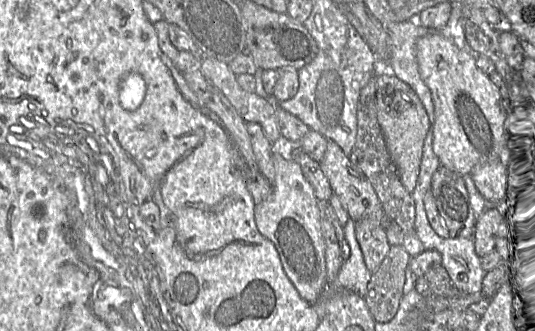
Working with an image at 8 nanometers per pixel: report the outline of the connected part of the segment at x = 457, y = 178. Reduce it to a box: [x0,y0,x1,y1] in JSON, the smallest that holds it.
[430,165,477,239]

